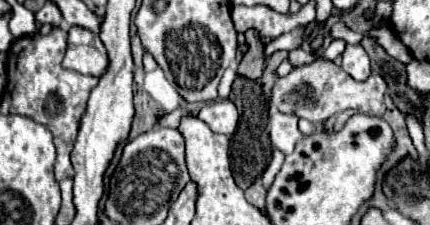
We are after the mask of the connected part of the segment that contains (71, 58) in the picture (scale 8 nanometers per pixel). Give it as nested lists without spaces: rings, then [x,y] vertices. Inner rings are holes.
[[[70,27],[68,49],[64,57],[66,69],[102,77],[108,69],[108,63],[108,51],[98,35],[92,35],[92,31],[84,31],[82,27]]]

